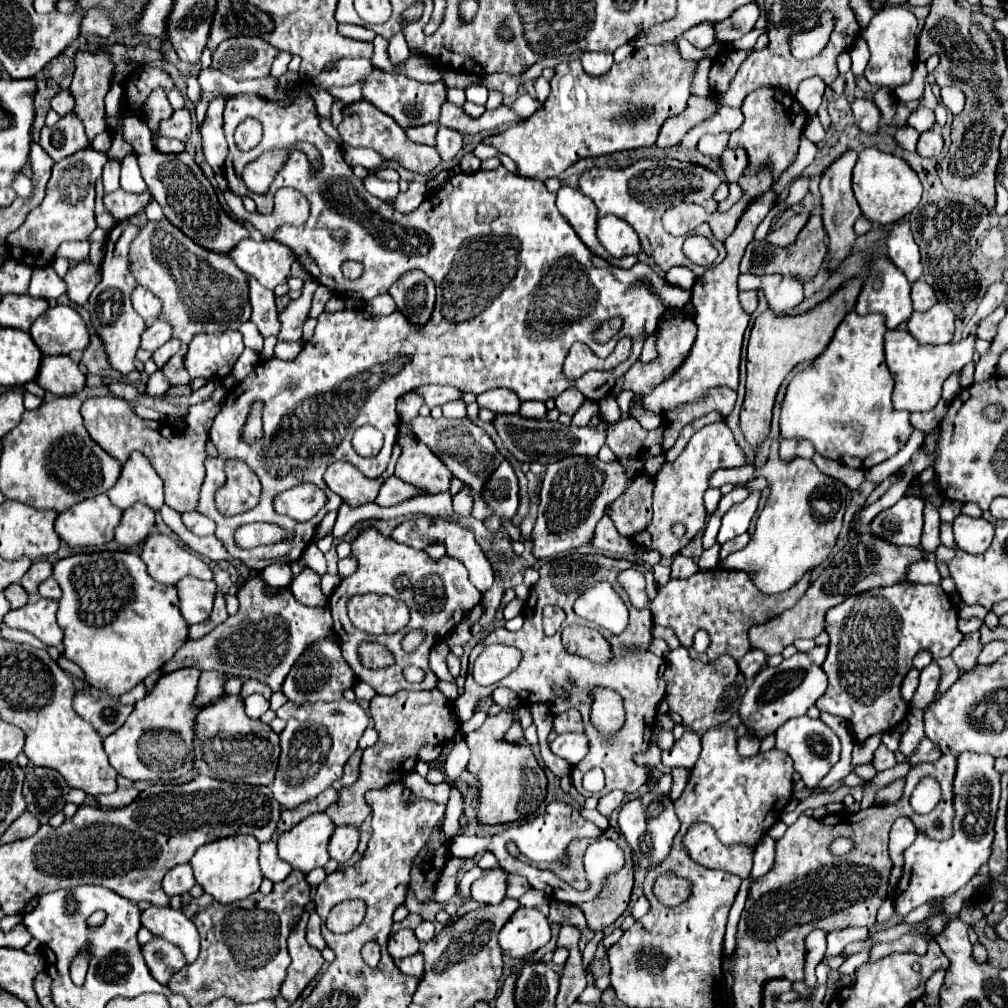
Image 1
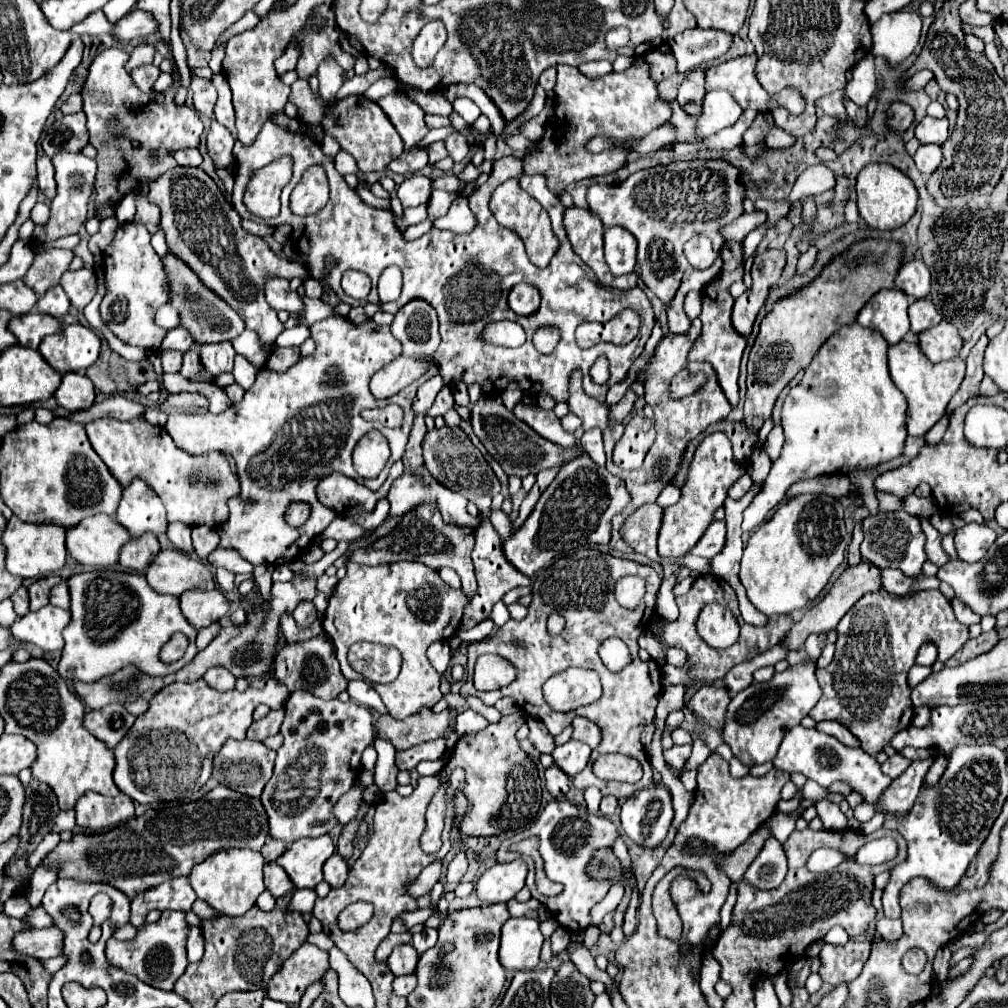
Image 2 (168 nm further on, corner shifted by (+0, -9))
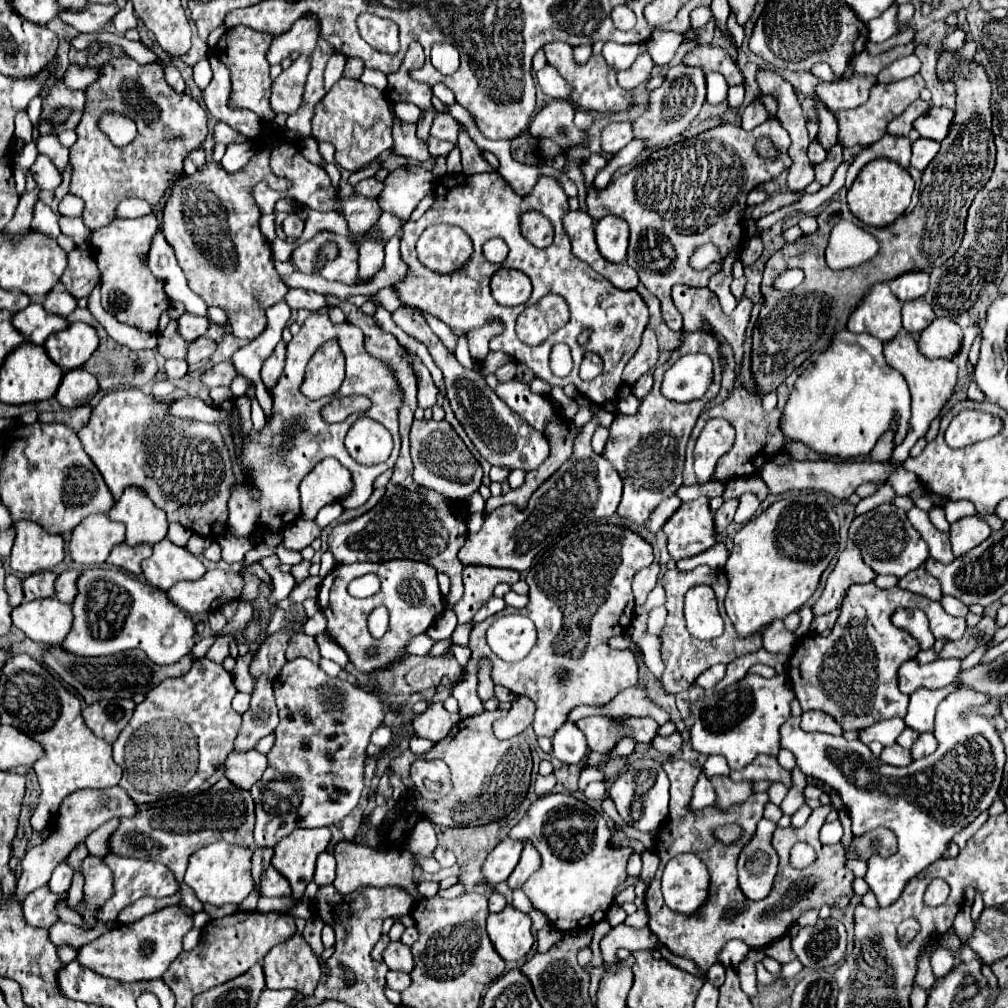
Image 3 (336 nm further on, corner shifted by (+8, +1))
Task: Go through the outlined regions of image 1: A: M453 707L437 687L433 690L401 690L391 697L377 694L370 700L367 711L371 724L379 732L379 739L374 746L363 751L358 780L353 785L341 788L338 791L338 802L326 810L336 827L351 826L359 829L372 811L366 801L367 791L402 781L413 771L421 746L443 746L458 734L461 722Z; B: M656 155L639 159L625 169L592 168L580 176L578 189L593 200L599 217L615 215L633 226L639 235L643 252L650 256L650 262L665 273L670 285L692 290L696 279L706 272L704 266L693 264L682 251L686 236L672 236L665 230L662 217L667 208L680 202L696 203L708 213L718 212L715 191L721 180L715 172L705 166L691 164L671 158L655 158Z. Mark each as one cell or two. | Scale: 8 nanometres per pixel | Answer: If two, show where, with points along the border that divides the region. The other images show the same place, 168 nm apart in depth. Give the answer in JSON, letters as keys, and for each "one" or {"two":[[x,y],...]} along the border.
{"A":"one","B":{"two":[[666,273],[675,265],[686,265],[698,276]]}}

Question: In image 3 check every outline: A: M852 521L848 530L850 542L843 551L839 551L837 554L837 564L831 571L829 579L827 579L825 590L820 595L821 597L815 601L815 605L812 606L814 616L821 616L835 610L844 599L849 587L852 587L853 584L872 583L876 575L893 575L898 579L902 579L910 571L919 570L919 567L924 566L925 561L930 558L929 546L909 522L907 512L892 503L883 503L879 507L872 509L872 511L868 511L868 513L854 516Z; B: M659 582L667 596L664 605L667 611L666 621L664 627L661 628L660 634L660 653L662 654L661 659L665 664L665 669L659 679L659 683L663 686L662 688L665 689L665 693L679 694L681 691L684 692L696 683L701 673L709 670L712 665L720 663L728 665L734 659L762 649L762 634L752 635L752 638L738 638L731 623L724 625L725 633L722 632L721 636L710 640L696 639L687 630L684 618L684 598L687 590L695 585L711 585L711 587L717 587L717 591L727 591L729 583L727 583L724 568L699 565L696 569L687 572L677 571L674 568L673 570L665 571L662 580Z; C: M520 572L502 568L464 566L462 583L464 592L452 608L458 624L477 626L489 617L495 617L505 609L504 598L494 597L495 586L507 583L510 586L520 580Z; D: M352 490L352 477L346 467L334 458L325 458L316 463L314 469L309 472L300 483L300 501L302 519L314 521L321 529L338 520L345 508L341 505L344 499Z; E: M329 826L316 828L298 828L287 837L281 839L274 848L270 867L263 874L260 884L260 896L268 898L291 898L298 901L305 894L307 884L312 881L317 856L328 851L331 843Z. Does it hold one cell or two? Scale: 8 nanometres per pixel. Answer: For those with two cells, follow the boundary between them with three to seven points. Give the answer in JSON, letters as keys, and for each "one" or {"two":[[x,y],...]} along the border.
{"A":{"two":[[849,543],[851,542],[857,548],[862,560],[876,574]]},"B":"one","C":{"two":[[493,596],[474,613],[470,622]]},"D":{"two":[[339,502],[325,504],[316,513],[314,520]]},"E":{"two":[[270,865],[289,883],[291,897]]}}

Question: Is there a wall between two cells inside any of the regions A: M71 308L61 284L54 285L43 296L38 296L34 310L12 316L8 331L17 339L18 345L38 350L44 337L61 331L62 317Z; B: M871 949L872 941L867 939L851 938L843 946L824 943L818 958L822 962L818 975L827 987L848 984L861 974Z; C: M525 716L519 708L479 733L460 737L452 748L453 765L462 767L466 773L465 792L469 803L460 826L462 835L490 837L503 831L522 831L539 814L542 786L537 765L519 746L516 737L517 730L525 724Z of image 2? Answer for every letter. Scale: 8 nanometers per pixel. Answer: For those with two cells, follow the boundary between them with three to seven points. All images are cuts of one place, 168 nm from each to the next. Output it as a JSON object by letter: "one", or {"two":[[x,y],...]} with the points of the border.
{"A":{"two":[[35,310],[55,316],[61,320]]},"B":"one","C":"one"}

